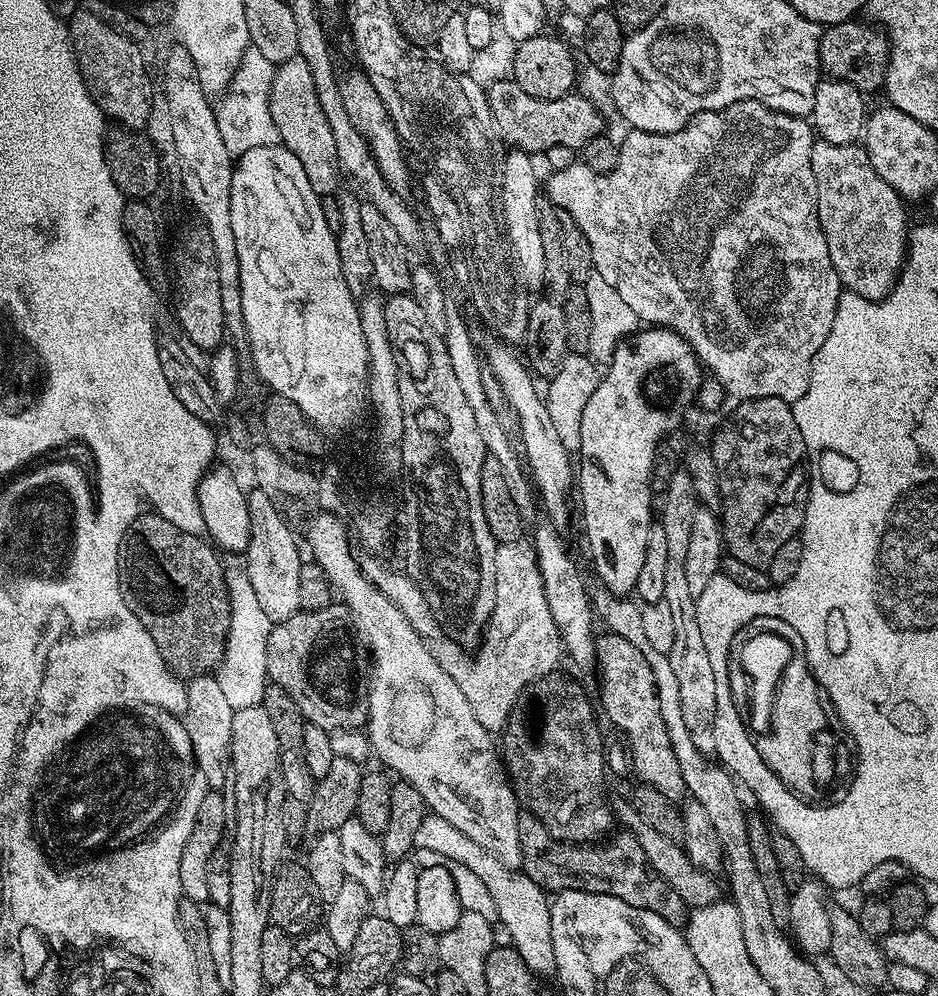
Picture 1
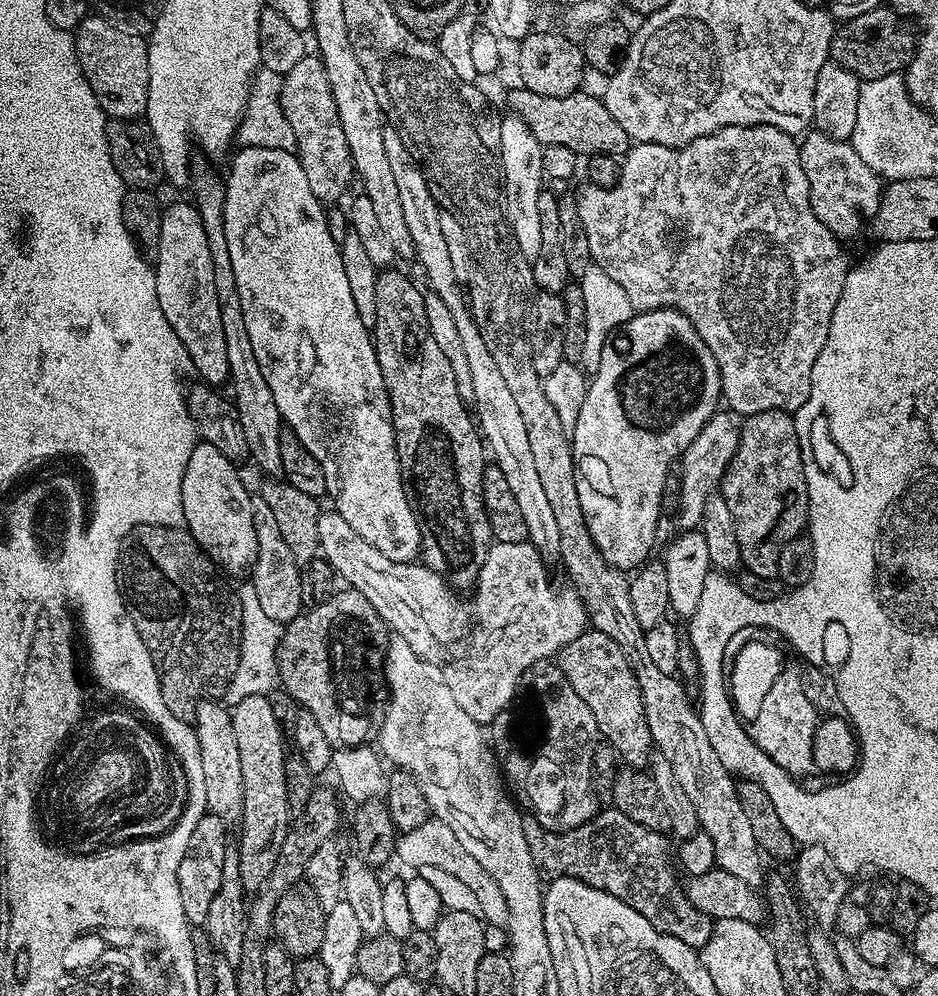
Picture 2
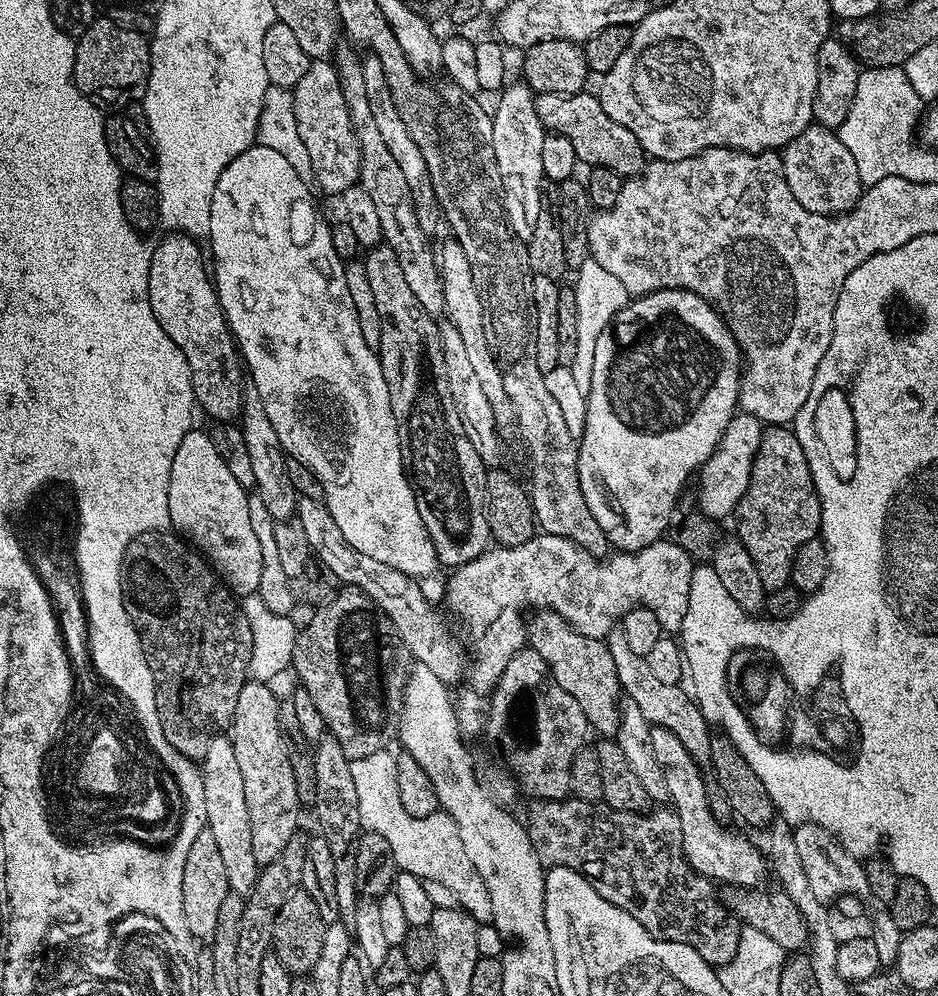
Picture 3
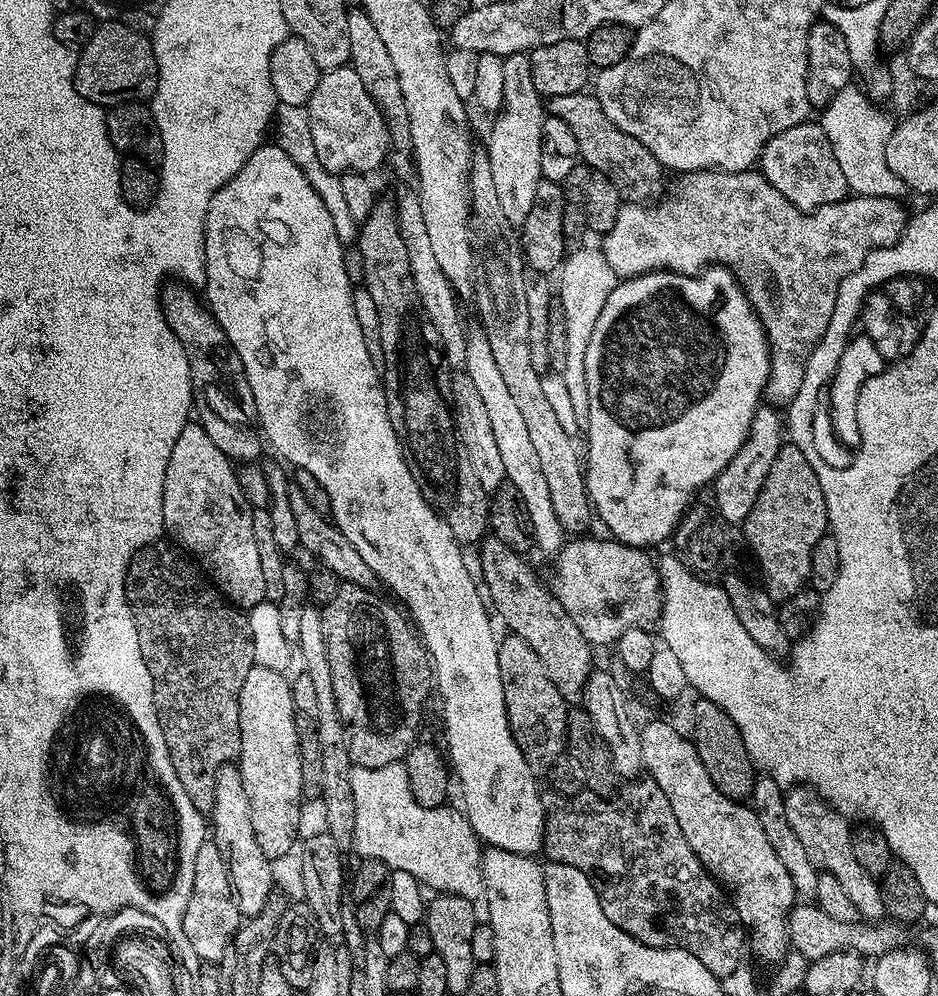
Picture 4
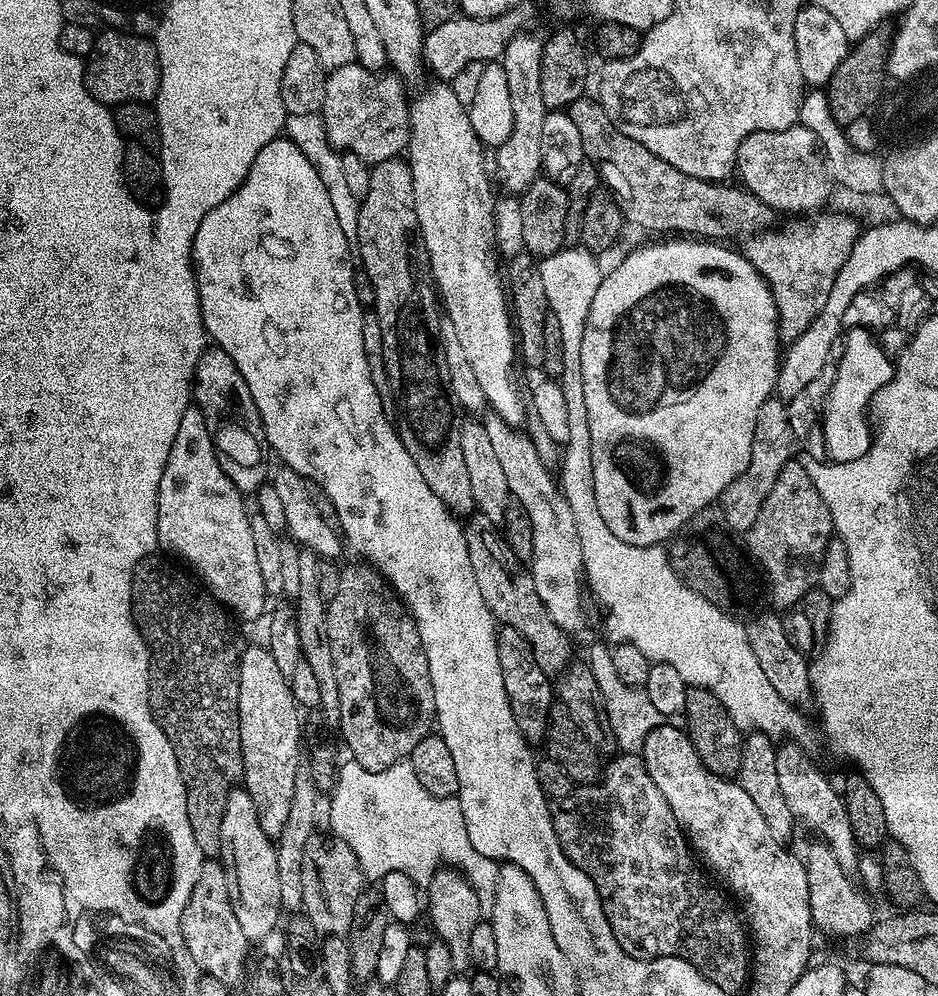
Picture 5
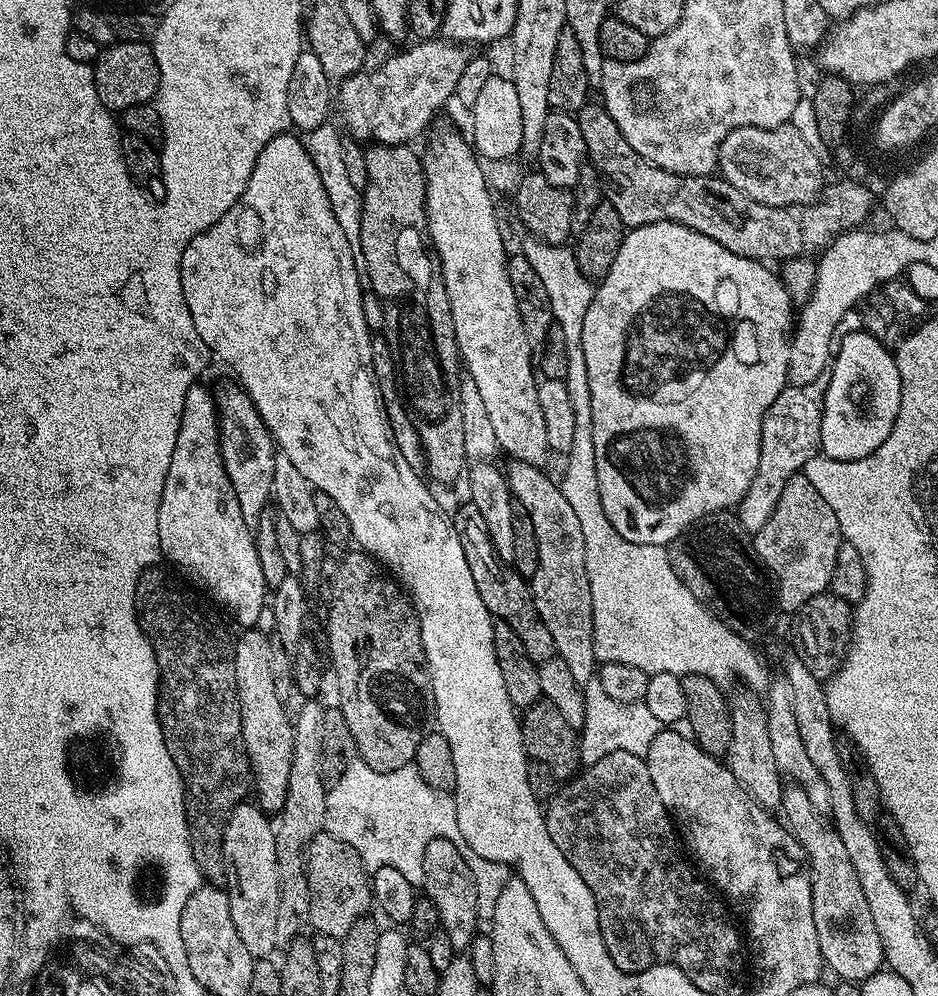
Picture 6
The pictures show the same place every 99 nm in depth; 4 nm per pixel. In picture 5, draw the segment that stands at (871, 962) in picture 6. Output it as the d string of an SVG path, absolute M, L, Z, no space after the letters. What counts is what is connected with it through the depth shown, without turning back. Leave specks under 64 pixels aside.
M823 842L815 843L810 845L808 853L803 853L802 856L806 870L806 886L810 890L808 901L815 931L825 932L828 936L841 936L844 940L850 939L851 936L863 937L874 923L872 908L867 900L869 897L857 887L849 872L838 866L834 850L830 850L830 846Z

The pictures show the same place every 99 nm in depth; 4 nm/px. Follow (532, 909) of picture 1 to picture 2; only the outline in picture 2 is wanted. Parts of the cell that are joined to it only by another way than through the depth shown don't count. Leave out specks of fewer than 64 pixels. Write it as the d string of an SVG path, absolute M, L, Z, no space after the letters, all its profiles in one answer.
M429 818L426 822L422 822L422 826L418 826L418 830L403 833L396 841L395 855L402 863L414 868L412 870L436 867L438 871L448 875L449 881L463 882L466 890L470 890L474 898L478 898L479 915L487 923L504 924L507 921L506 898L502 898L502 890L498 890L498 882L494 882L494 878L490 878L490 874L482 870L480 863L467 852L462 842L458 842L454 830L450 830L450 826L446 826L441 820Z

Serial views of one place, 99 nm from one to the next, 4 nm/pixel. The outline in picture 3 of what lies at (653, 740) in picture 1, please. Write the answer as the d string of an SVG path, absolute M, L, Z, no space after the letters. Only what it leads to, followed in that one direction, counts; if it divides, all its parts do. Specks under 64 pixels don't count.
M536 610L531 613L526 624L526 640L538 654L542 654L542 662L550 666L558 686L566 690L566 694L574 694L574 702L582 706L582 714L586 714L591 731L601 732L604 738L615 737L620 725L620 706L622 693L618 682L618 670L614 670L614 658L610 658L610 650L604 640L590 638L581 632L573 632L571 624L551 610Z

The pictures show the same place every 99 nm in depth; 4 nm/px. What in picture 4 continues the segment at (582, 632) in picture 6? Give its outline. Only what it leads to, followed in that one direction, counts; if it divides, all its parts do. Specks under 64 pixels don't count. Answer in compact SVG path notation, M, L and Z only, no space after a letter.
M482 330L468 332L466 342L466 362L463 371L474 382L478 389L478 395L482 397L482 403L486 405L490 417L490 426L494 430L494 439L506 466L505 481L522 494L522 502L526 502L526 510L530 514L532 523L532 539L537 549L555 554L564 547L566 533L562 522L558 522L558 514L554 514L554 505L550 503L550 489L546 483L542 466L538 462L538 453L534 450L530 439L530 433L526 431L526 421L510 394L506 381L502 379L502 373L498 371L498 362L494 362L494 354L490 350L490 342Z

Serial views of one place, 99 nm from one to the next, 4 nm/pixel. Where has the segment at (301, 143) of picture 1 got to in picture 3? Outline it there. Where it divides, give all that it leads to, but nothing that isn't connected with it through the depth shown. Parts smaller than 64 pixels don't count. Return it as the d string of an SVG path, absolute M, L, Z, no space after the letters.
M328 58L311 61L306 74L302 74L301 81L291 91L298 133L310 154L315 187L329 192L332 198L339 197L360 179L360 147L350 122L335 63Z

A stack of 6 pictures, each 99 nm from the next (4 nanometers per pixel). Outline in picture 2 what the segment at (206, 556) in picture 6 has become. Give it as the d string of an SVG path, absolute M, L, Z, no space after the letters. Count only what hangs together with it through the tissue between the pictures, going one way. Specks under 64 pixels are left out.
M197 442L190 454L190 462L186 462L186 474L182 474L182 510L184 511L184 527L196 539L198 546L217 569L228 572L247 573L256 563L258 554L258 534L254 534L254 518L252 517L252 496L244 485L242 477L236 473L237 465L226 454L220 453L215 446Z

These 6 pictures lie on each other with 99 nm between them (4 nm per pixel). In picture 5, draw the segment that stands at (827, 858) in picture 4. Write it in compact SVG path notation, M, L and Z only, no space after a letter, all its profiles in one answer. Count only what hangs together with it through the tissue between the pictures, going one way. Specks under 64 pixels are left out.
M781 743L776 749L778 762L778 782L782 786L782 798L786 798L786 806L790 806L792 815L801 825L804 824L812 832L817 832L819 839L834 850L834 858L838 858L838 866L849 874L860 867L858 845L850 830L850 818L846 814L843 795L832 789L832 784L820 773L820 768L796 744Z

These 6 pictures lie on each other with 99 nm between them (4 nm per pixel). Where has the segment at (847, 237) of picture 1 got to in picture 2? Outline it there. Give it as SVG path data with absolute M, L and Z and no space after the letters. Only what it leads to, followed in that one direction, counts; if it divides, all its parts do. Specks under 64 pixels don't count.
M812 130L799 141L799 146L802 170L810 186L810 206L818 222L837 238L854 235L860 228L860 220L868 220L871 216L873 219L880 211L881 177L858 158L847 140L835 140Z

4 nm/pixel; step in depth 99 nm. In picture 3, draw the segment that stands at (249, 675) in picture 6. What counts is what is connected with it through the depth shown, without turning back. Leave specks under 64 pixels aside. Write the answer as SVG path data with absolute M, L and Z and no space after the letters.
M249 679L236 696L230 725L230 739L246 786L246 810L250 810L254 858L261 866L274 862L274 858L286 850L286 842L297 835L296 823L302 811L298 786L294 786L294 770L290 770L289 741L280 728L280 700L268 688L271 687L267 683Z

